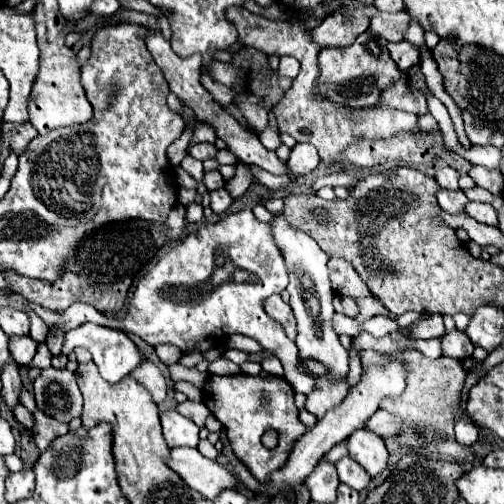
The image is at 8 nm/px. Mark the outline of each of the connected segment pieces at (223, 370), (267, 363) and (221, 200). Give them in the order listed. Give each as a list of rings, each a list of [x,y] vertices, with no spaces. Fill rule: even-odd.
[[[221,357],[221,359],[215,359],[213,363],[209,363],[209,373],[211,375],[237,375],[237,373],[241,373],[241,369],[239,369],[239,365]]]
[[[265,357],[263,359],[263,371],[267,371],[269,375],[279,375],[283,377],[283,365],[277,357]]]
[[[211,193],[209,197],[211,197],[211,205],[209,207],[213,209],[213,213],[223,213],[233,201],[227,193]]]

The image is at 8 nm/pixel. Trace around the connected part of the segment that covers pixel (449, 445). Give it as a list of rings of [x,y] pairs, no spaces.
[[[407,351],[405,353],[405,391],[399,397],[387,397],[381,401],[381,407],[389,413],[395,413],[401,417],[403,433],[411,433],[409,437],[397,437],[403,447],[409,447],[413,451],[425,449],[429,453],[439,453],[447,457],[455,457],[461,461],[475,461],[475,453],[471,447],[463,447],[455,441],[453,425],[455,425],[455,405],[461,401],[463,385],[467,371],[461,367],[457,359],[439,357],[439,359],[427,359],[419,351]]]

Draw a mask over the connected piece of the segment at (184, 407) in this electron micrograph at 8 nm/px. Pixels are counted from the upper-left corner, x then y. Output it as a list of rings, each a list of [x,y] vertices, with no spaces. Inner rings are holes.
[[[193,401],[179,403],[179,405],[175,407],[175,411],[181,413],[183,417],[191,419],[191,421],[193,421],[195,425],[199,425],[199,427],[205,427],[205,419],[207,419],[207,415],[209,415],[209,409],[205,409],[203,401],[197,401],[197,403],[193,403]]]

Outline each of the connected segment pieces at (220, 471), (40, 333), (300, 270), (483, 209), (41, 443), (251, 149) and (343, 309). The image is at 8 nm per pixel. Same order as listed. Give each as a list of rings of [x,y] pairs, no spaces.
[[[175,447],[171,449],[171,459],[167,463],[189,487],[207,499],[217,497],[223,489],[233,489],[239,485],[239,479],[227,467],[203,457],[197,449]]]
[[[27,311],[29,313],[29,317],[31,317],[31,337],[35,339],[35,341],[39,341],[39,343],[45,343],[45,337],[47,337],[47,331],[49,331],[49,327],[43,323],[43,319],[41,317],[37,317],[33,311]]]
[[[275,215],[271,219],[273,239],[285,257],[285,267],[289,273],[287,291],[291,295],[291,309],[297,319],[297,347],[301,359],[315,359],[329,371],[329,381],[339,381],[349,373],[349,353],[339,343],[337,333],[331,327],[333,317],[333,291],[329,285],[329,271],[327,271],[327,253],[301,229],[293,227],[283,215]]]
[[[471,201],[469,205],[467,205],[467,215],[471,215],[475,221],[479,221],[479,223],[485,223],[485,225],[493,225],[493,227],[497,227],[497,211],[491,207],[491,205],[487,205],[487,203],[477,203],[477,201]]]
[[[35,411],[33,417],[35,417],[33,439],[35,439],[35,445],[37,445],[39,451],[45,451],[51,445],[53,439],[57,439],[57,437],[61,437],[69,431],[67,423],[59,423],[59,421],[55,421],[53,417],[47,417],[41,411]]]
[[[149,31],[147,47],[149,47],[151,55],[155,57],[155,63],[161,67],[161,71],[163,71],[167,83],[169,83],[169,89],[171,89],[185,105],[189,105],[189,107],[193,109],[193,113],[195,113],[195,117],[197,117],[199,121],[205,121],[207,125],[211,125],[211,129],[215,131],[215,135],[227,143],[227,149],[229,149],[231,153],[235,153],[241,163],[245,163],[245,165],[257,165],[257,167],[273,173],[273,175],[287,175],[287,165],[277,159],[275,151],[267,151],[253,133],[249,133],[245,127],[241,127],[241,125],[229,115],[229,111],[227,111],[223,105],[215,103],[213,97],[211,97],[211,93],[201,87],[199,75],[201,75],[201,69],[203,69],[203,57],[201,57],[199,53],[194,54],[193,57],[185,57],[185,59],[177,57],[177,55],[173,53],[169,41],[163,39],[163,35],[161,35],[159,31]]]
[[[335,295],[335,311],[337,313],[343,313],[347,317],[357,317],[359,315],[359,305],[355,299],[351,297],[341,297],[341,295]]]

